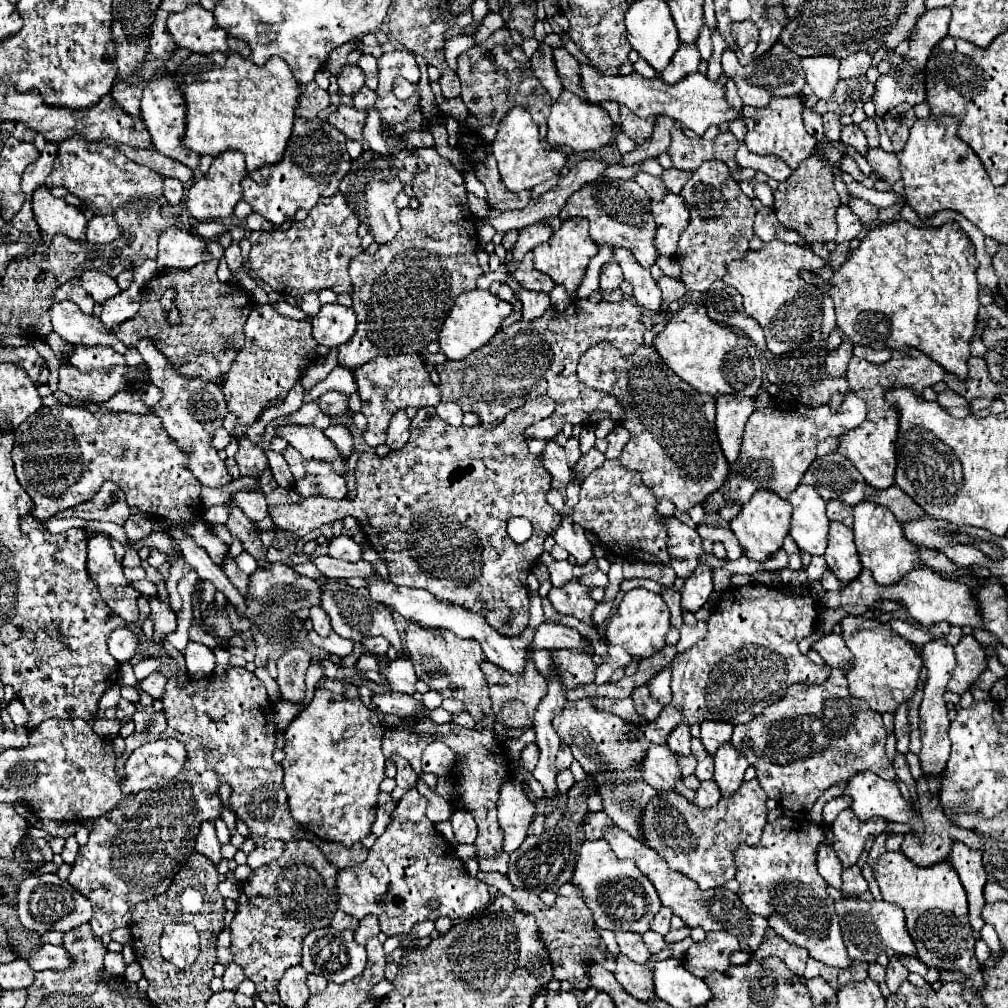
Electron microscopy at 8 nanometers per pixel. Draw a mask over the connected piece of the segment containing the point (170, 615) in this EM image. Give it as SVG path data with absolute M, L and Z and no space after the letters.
M150 599L150 609L152 609L150 619L154 621L154 643L162 647L164 637L176 631L176 625L178 625L176 613L168 605L164 605L160 599Z

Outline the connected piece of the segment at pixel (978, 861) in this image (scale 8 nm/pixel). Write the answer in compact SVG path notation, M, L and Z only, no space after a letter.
M960 841L954 843L952 867L956 869L966 893L968 893L968 907L970 907L970 923L974 931L980 931L984 927L984 921L980 917L982 907L986 905L984 899L984 885L986 885L986 871L982 867L982 851L968 849Z

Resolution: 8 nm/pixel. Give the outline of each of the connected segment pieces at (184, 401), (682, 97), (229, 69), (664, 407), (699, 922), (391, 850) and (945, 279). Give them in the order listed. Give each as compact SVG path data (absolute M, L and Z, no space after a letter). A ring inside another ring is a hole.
M140 341L136 347L144 359L144 365L148 369L152 385L156 385L162 391L162 399L154 407L154 415L160 417L162 427L168 431L168 435L176 441L176 445L188 453L188 469L192 475L206 487L224 487L226 483L234 481L228 473L224 461L218 457L218 451L212 447L212 437L218 427L222 427L224 415L228 413L226 401L222 397L222 389L214 383L198 381L198 379L186 379L170 365L170 361L154 347L152 341Z
M586 63L580 65L580 71L582 71L582 85L588 93L590 103L616 101L620 105L626 105L638 117L668 115L674 121L678 121L682 127L692 129L696 135L704 135L706 129L712 127L712 125L722 125L722 123L742 119L742 113L726 101L726 89L718 81L710 81L702 73L692 73L690 77L684 77L682 81L668 85L658 77L646 79L638 73L632 73L632 75L626 75L626 77L620 77L620 75L604 77L594 67L590 67Z
M192 55L176 71L186 97L186 147L218 157L228 149L246 155L248 173L254 175L264 165L274 165L284 157L294 127L300 85L290 77L290 67L280 57L272 57L264 67L240 55L228 55L225 66L216 67L206 55Z
M598 343L580 357L578 377L586 387L614 395L622 403L624 407L622 427L630 431L630 441L624 445L620 461L626 469L638 471L642 475L642 483L656 497L666 497L680 511L688 511L722 485L728 473L728 461L716 437L716 425L714 425L716 399L698 393L686 381L682 381L662 361L654 345L642 345L632 355L622 355L612 343Z
M614 827L612 831L604 833L604 839L610 843L612 851L622 857L622 859L634 859L636 865L642 869L642 873L646 873L646 877L650 877L650 881L654 883L662 905L670 907L674 915L678 915L690 929L692 927L702 927L704 931L728 931L730 935L736 935L740 943L740 949L746 953L754 953L754 949L758 949L758 943L764 939L764 931L768 929L768 923L758 917L752 915L740 901L738 895L718 887L718 889L708 889L708 891L700 891L698 885L694 885L694 881L690 881L688 877L684 877L682 873L676 873L674 869L668 867L668 863L664 861L664 857L660 857L654 849L650 849L648 845L642 845L638 839L634 839L632 835L624 833L622 829Z
M410 789L406 797L396 807L396 817L390 821L388 829L384 835L380 835L374 843L374 847L368 851L368 857L364 863L352 869L342 869L338 871L338 907L356 917L364 919L366 915L376 915L382 927L382 933L390 935L400 935L400 933L410 933L414 923L420 921L436 921L438 917L450 917L452 921L463 920L476 912L482 911L490 903L488 887L480 883L478 879L470 877L464 869L464 863L456 857L454 847L436 831L434 823L426 817L426 797L422 797L416 789ZM430 901L438 901L438 909L428 909L426 905Z
M890 221L890 223L878 223L874 227L870 227L866 231L866 237L862 239L860 247L856 251L852 251L852 259L848 259L834 275L832 279L828 279L822 285L822 291L828 293L834 301L836 307L836 321L838 321L838 329L842 331L842 335L846 339L850 339L852 343L860 343L860 345L870 345L872 349L880 351L880 349L892 349L892 351L904 351L904 349L918 349L920 353L928 355L932 361L936 361L938 365L944 367L944 371L954 373L958 379L966 379L968 377L968 359L970 359L970 341L974 337L974 325L978 319L978 309L980 309L980 301L978 301L978 281L976 281L976 269L978 269L978 261L974 257L974 245L970 241L970 237L962 231L962 227L958 223L946 223L942 227L914 227L908 221Z

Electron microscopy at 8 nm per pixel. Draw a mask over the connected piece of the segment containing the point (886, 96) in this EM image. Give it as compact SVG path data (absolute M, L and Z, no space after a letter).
M932 9L926 11L912 29L910 37L910 51L906 57L898 63L894 73L884 73L878 77L878 87L874 93L874 105L876 105L876 115L884 117L890 109L894 109L900 103L910 103L912 107L922 103L926 99L926 61L932 53L932 49L946 37L948 33L948 23L950 23L950 9Z

